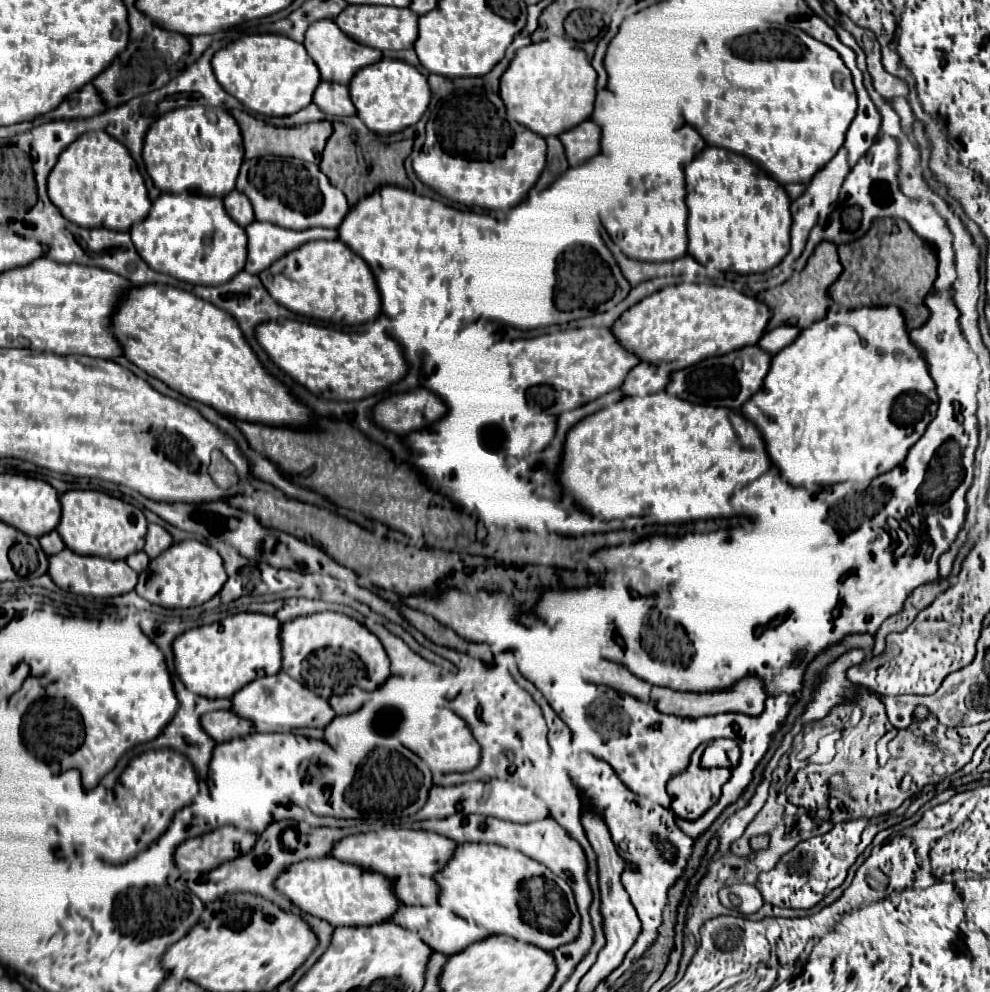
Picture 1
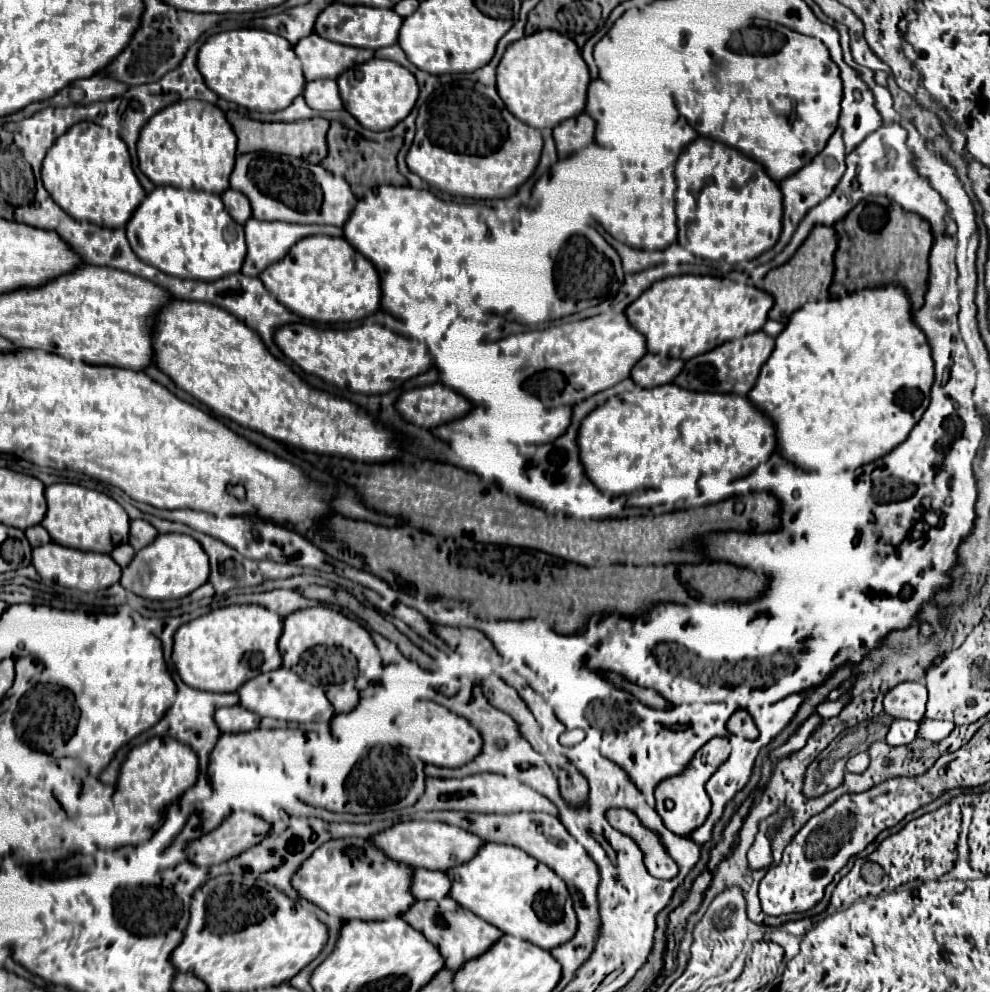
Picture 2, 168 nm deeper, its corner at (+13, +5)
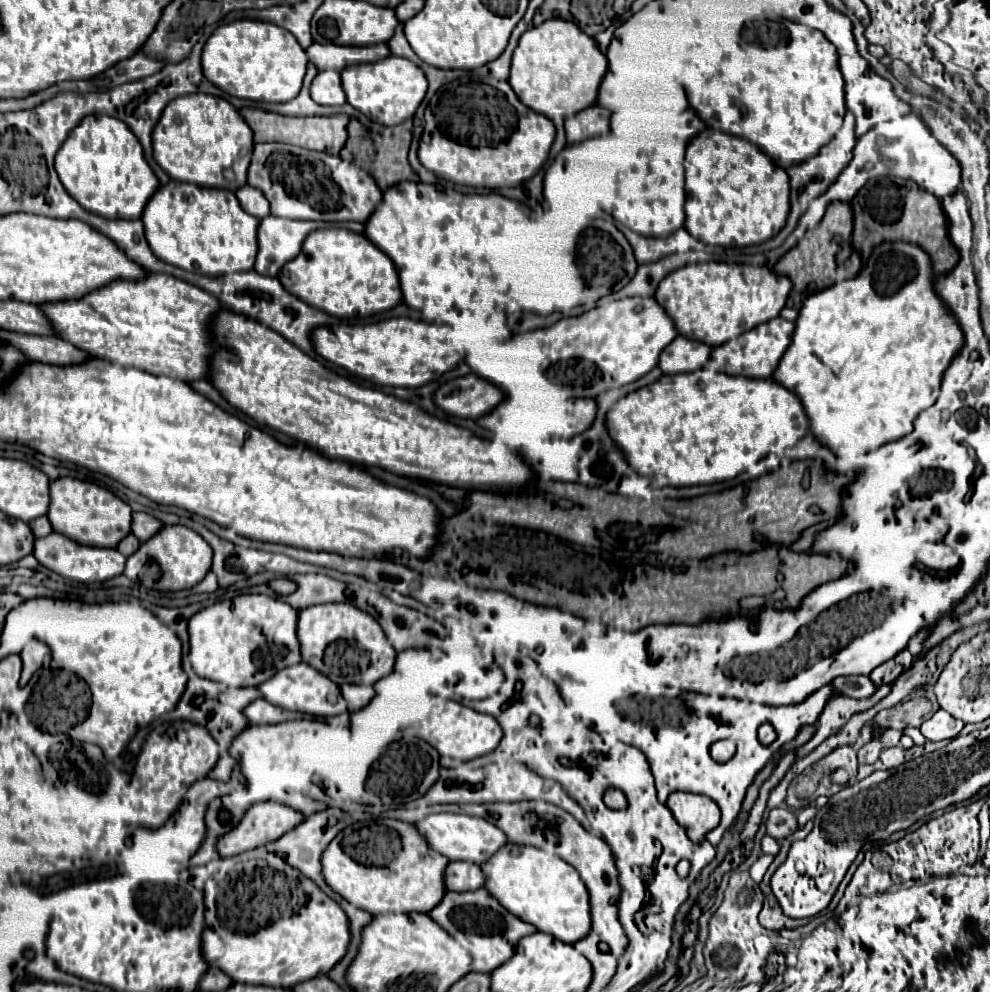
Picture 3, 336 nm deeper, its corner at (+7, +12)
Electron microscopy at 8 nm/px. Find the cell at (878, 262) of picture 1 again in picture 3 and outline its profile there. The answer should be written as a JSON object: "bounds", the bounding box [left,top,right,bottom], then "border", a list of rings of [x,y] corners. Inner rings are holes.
{"bounds":[851,175,959,275],"border":[[[893,175],[869,179],[865,187],[853,197],[851,201],[853,215],[855,215],[855,229],[853,229],[853,247],[861,253],[863,261],[869,259],[873,245],[879,245],[881,241],[915,241],[921,245],[933,259],[935,275],[945,275],[949,269],[953,269],[959,261],[959,251],[949,239],[947,229],[947,217],[941,209],[941,201],[919,189],[915,181],[911,179],[899,179]]]}

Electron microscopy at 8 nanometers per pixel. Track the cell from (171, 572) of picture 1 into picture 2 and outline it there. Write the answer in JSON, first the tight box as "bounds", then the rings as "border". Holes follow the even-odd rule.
{"bounds":[121,534,209,600],"border":[[[159,534],[147,548],[143,548],[135,554],[135,558],[131,560],[131,564],[127,568],[123,568],[121,586],[147,600],[175,600],[175,598],[183,598],[183,596],[191,594],[193,590],[203,586],[207,582],[207,578],[209,578],[209,560],[207,560],[207,554],[203,552],[201,544],[195,538],[185,536],[185,534]]]}

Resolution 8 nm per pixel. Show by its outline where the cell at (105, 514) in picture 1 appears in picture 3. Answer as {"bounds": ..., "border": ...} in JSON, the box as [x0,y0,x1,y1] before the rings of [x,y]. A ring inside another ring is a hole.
{"bounds":[47,477,131,547],"border":[[[73,477],[51,481],[51,505],[47,517],[53,531],[93,547],[117,547],[119,541],[131,533],[131,507],[125,501],[95,483]]]}

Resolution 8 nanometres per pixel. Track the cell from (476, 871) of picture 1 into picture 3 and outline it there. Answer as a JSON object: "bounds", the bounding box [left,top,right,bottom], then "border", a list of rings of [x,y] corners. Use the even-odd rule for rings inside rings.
{"bounds":[481,843,591,943],"border":[[[507,843],[481,867],[489,877],[485,889],[493,893],[509,913],[515,913],[523,921],[535,925],[539,931],[545,931],[563,943],[577,943],[591,931],[587,887],[579,873],[561,857],[531,845]]]}

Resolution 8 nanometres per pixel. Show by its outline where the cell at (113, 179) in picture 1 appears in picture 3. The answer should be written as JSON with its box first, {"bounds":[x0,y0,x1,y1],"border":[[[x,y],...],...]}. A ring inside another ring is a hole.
{"bounds":[55,115,159,219],"border":[[[87,115],[67,137],[55,157],[55,169],[59,173],[61,183],[69,191],[69,195],[83,205],[83,209],[101,215],[105,219],[141,219],[147,201],[159,189],[159,179],[145,161],[143,147],[133,131],[115,117],[109,115]]]}

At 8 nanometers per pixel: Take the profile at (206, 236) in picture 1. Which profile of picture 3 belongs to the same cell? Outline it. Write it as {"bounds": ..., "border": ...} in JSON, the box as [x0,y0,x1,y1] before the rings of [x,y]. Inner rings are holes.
{"bounds":[143,181,259,275],"border":[[[169,181],[149,201],[143,213],[145,237],[153,253],[171,265],[201,275],[251,271],[257,255],[259,219],[245,213],[233,191]]]}

